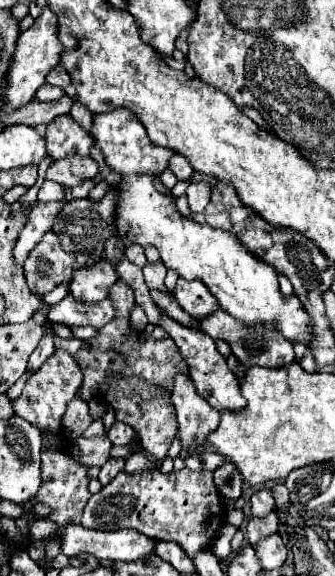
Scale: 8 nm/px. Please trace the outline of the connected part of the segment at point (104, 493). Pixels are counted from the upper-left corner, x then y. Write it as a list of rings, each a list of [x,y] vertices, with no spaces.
[[[186,467],[172,473],[162,473],[160,469],[134,473],[122,471],[108,485],[104,485],[102,491],[90,497],[82,515],[82,525],[88,529],[136,529],[152,539],[178,543],[190,559],[212,549],[224,523],[226,507],[224,497],[214,483],[214,473],[192,471]]]

